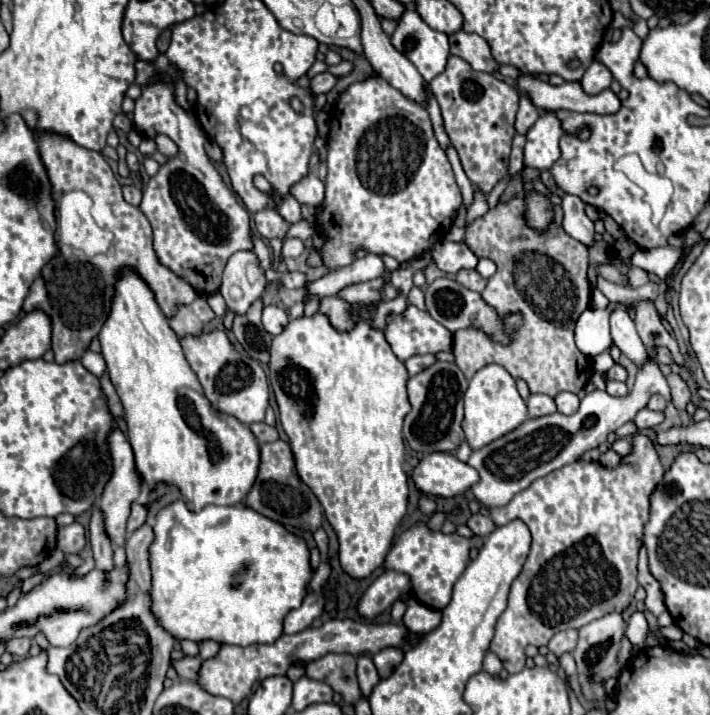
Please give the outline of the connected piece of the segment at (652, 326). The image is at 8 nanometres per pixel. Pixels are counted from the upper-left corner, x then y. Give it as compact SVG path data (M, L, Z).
M634 302L636 306L636 328L638 328L638 336L644 342L644 346L648 348L656 348L656 346L666 346L670 348L670 352L674 354L676 362L682 364L682 356L678 352L678 344L676 340L670 336L670 332L664 328L654 302Z

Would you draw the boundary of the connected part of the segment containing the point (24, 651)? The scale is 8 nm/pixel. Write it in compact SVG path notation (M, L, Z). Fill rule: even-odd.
M12 638L8 640L8 646L6 650L12 654L12 656L28 656L28 650L32 646L32 640L30 638Z

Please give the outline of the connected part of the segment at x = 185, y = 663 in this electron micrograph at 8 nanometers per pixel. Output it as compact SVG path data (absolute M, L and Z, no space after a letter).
M186 656L178 662L172 662L172 666L178 670L180 678L184 680L198 680L198 672L200 672L200 666L202 666L202 658L198 656Z

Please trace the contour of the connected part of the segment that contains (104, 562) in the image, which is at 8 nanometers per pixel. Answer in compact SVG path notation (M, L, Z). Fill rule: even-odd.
M98 506L92 510L92 518L90 518L90 544L92 544L96 566L100 570L112 568L114 566L114 562L112 562L112 540L106 534L104 514Z

